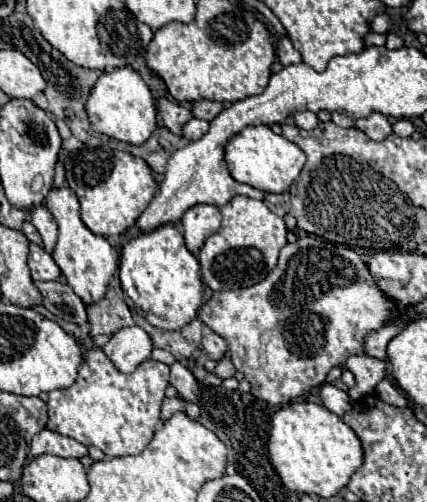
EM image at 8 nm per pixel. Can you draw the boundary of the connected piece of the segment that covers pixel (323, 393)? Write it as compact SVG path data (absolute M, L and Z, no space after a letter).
M324 382L324 384L318 388L318 396L320 396L320 400L324 402L324 406L326 406L328 410L332 410L334 414L338 414L338 416L344 416L344 414L352 408L350 396L348 396L344 390L336 388L334 384Z

